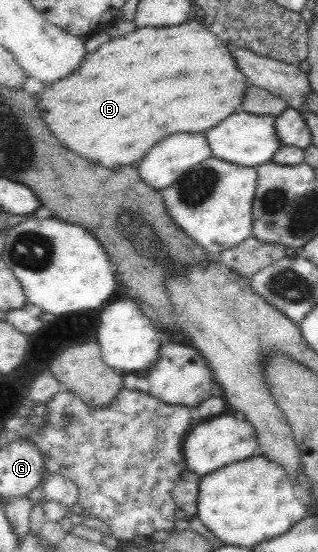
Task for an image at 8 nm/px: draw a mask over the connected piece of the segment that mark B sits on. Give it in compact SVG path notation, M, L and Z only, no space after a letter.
M193 18L180 25L159 28L146 26L136 28L122 37L110 38L91 53L86 53L83 56L83 62L77 66L75 72L71 72L71 74L67 74L63 78L55 80L55 82L44 84L43 89L35 94L35 97L37 97L35 109L39 111L43 123L47 124L45 127L53 130L51 133L55 134L55 139L63 147L67 147L67 149L79 154L79 156L87 158L89 162L95 162L99 166L114 169L115 167L135 166L137 160L143 158L147 154L147 151L151 150L152 146L155 146L157 142L168 137L170 134L175 134L175 132L205 133L211 127L217 126L224 118L239 110L241 98L243 98L245 88L248 85L245 75L237 69L235 59L231 57L231 53L227 49L227 44L210 30L207 30L207 27L203 26L199 19Z

